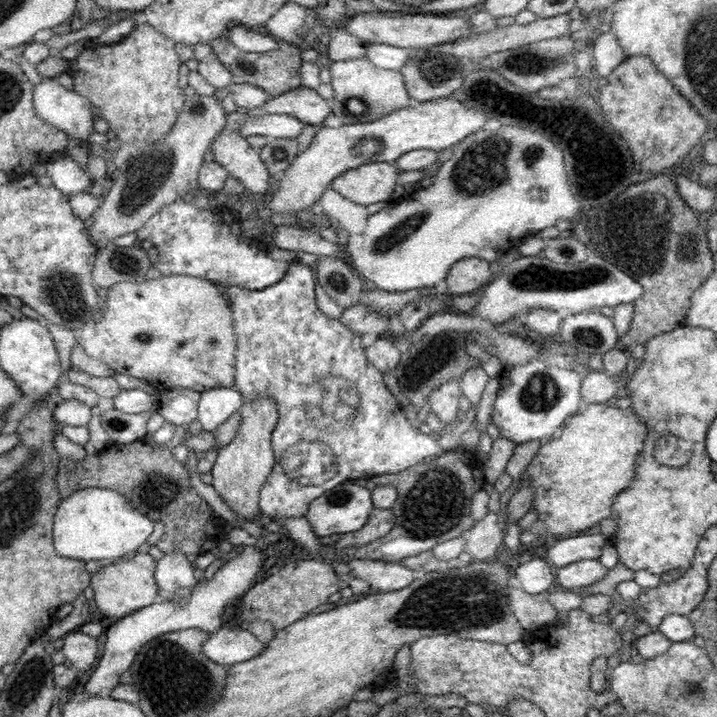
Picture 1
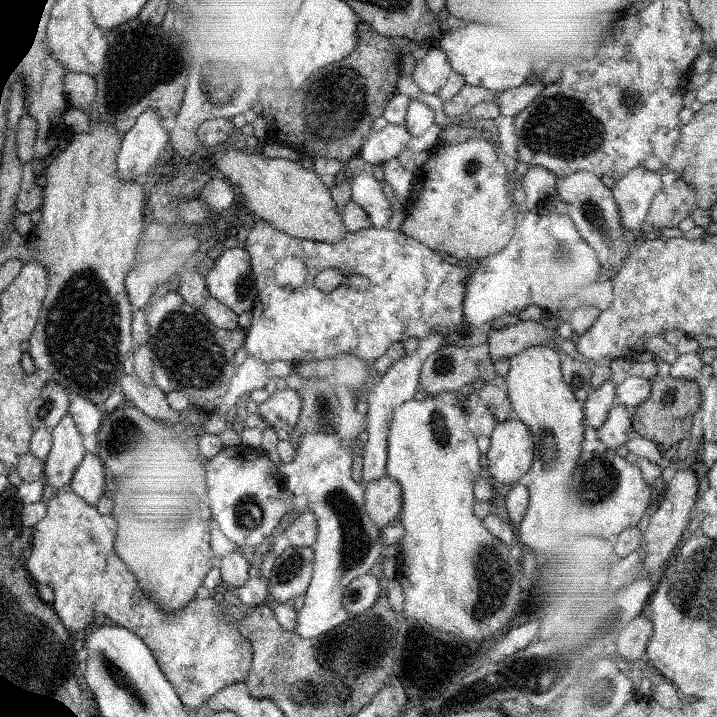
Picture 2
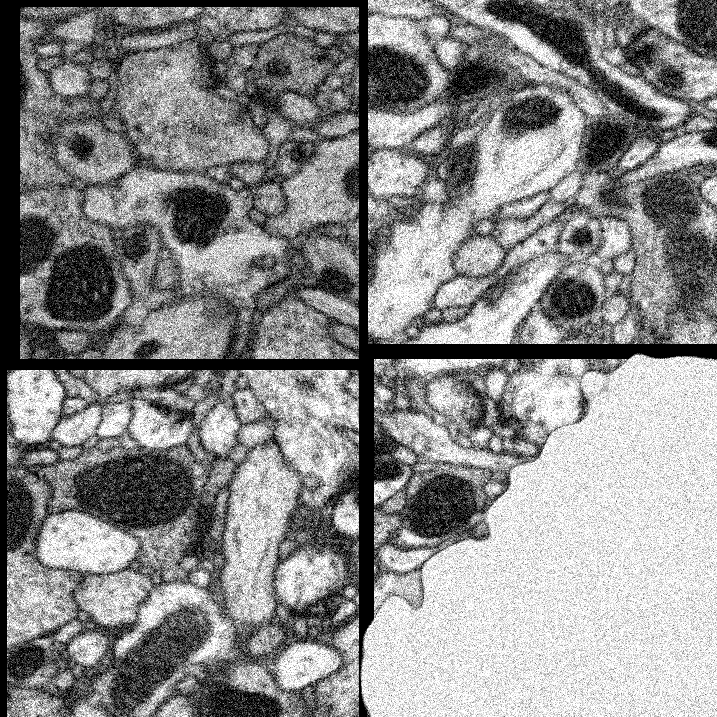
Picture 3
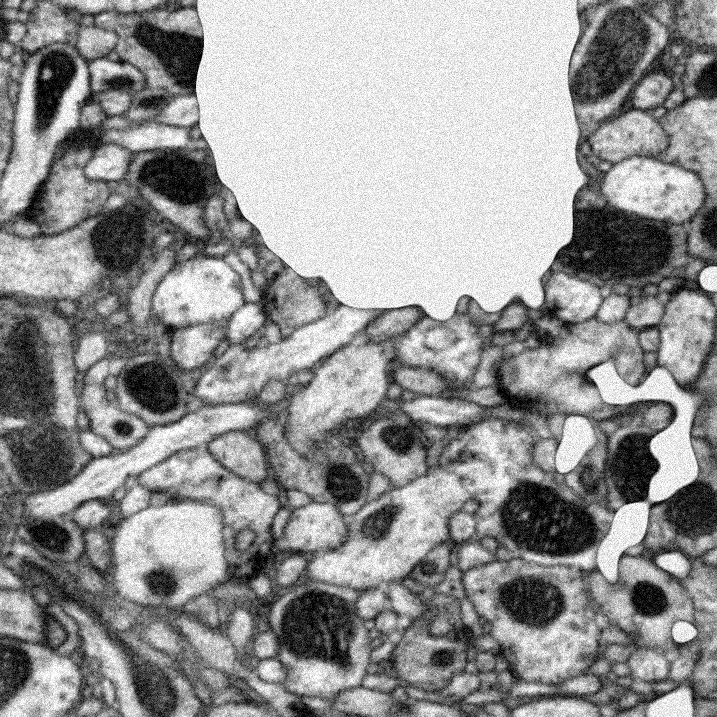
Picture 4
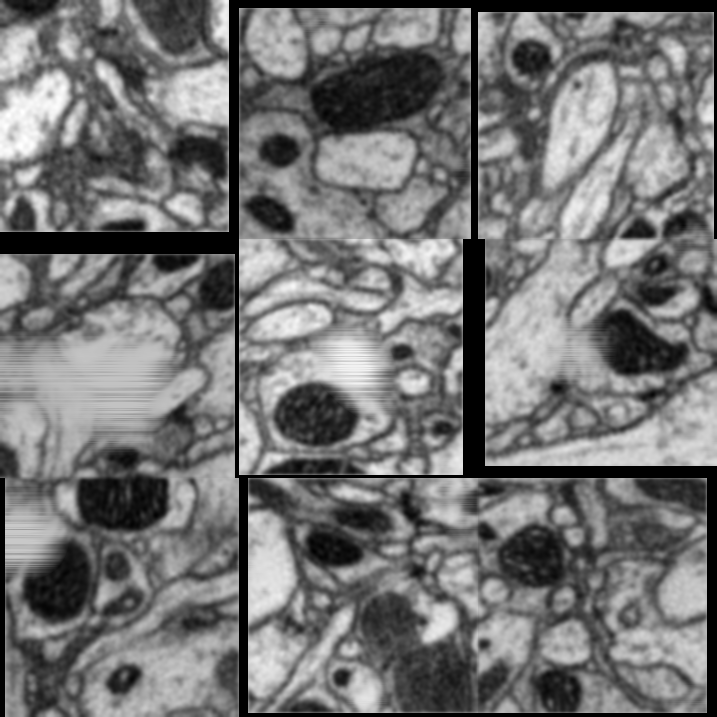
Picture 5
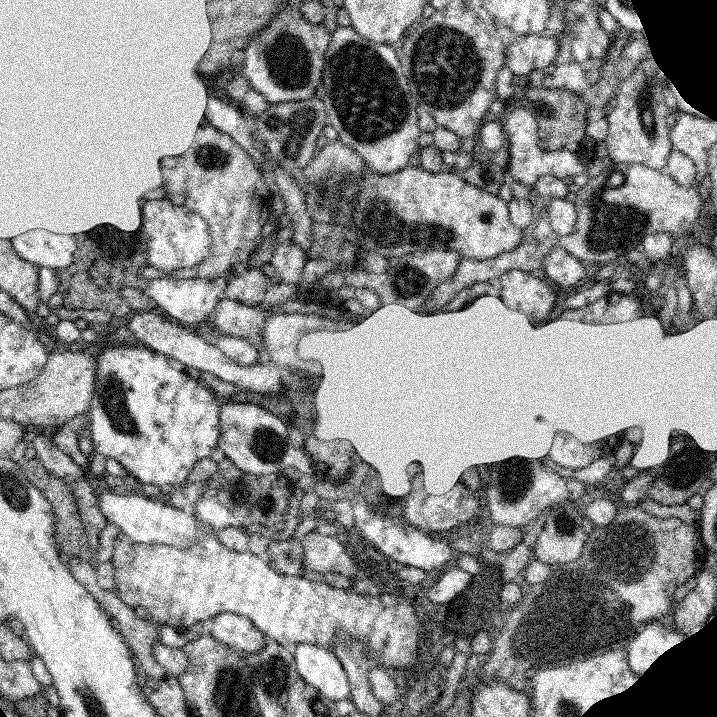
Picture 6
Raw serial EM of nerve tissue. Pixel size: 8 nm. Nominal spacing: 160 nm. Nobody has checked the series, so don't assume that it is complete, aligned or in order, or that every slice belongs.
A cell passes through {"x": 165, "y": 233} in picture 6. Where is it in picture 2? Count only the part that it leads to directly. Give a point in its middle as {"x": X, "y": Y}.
{"x": 386, "y": 146}

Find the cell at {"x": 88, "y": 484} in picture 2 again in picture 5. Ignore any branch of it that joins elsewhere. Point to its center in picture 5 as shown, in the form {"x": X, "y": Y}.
{"x": 187, "y": 206}

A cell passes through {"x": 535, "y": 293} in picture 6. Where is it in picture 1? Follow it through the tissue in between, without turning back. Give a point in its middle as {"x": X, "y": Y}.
{"x": 368, "y": 186}

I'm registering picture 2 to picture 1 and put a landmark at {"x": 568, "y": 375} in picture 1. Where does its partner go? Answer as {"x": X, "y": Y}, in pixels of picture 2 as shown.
{"x": 256, "y": 541}

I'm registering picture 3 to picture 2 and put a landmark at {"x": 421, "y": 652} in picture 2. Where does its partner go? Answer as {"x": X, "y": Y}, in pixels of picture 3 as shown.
{"x": 599, "y": 147}

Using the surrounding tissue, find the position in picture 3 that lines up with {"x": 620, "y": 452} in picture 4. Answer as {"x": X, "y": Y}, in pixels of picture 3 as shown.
{"x": 111, "y": 292}

